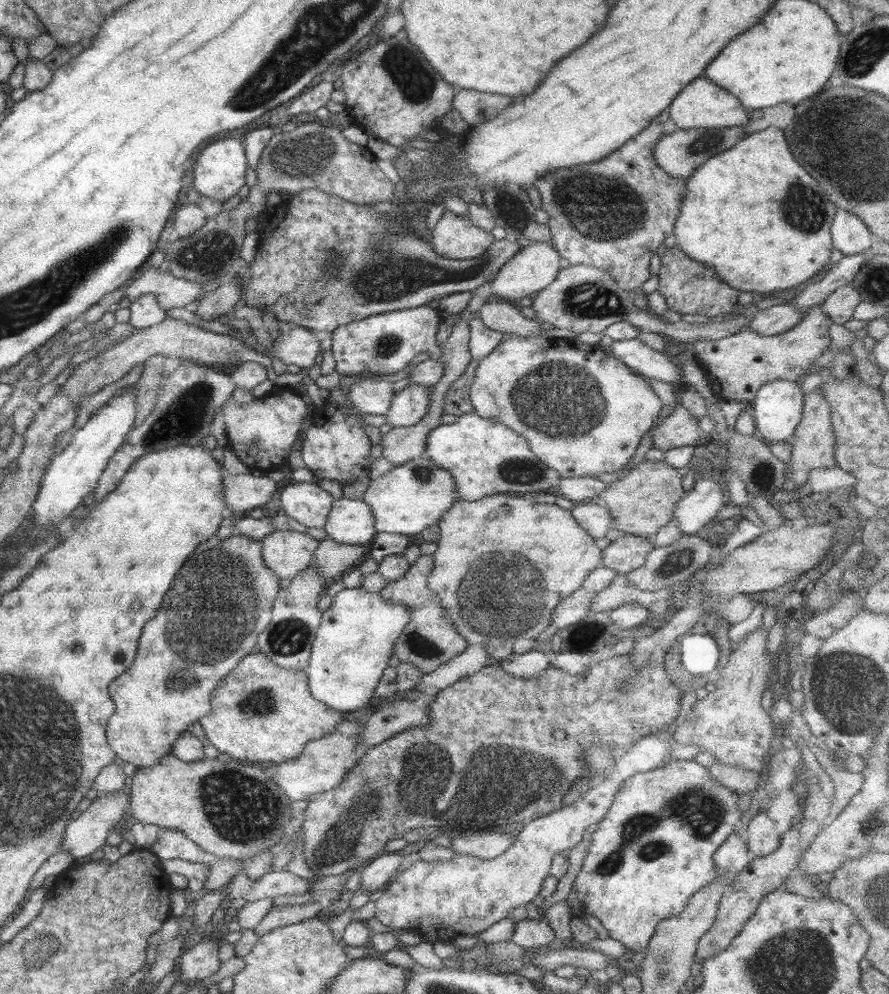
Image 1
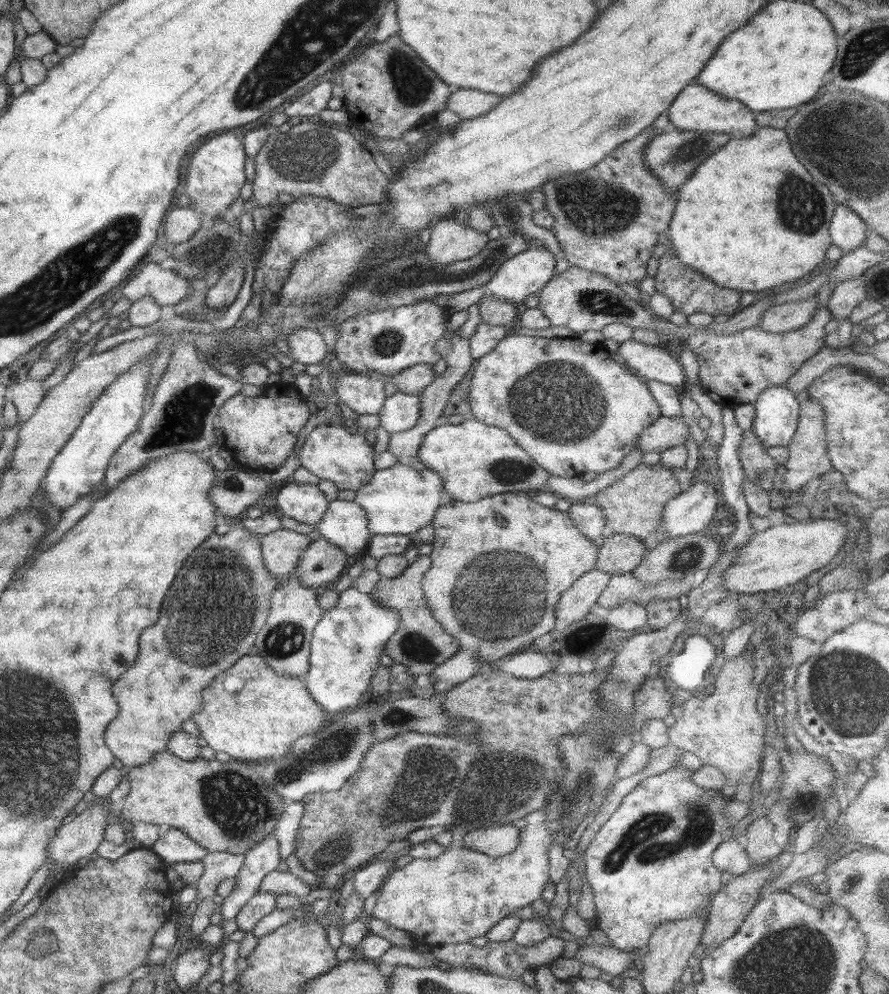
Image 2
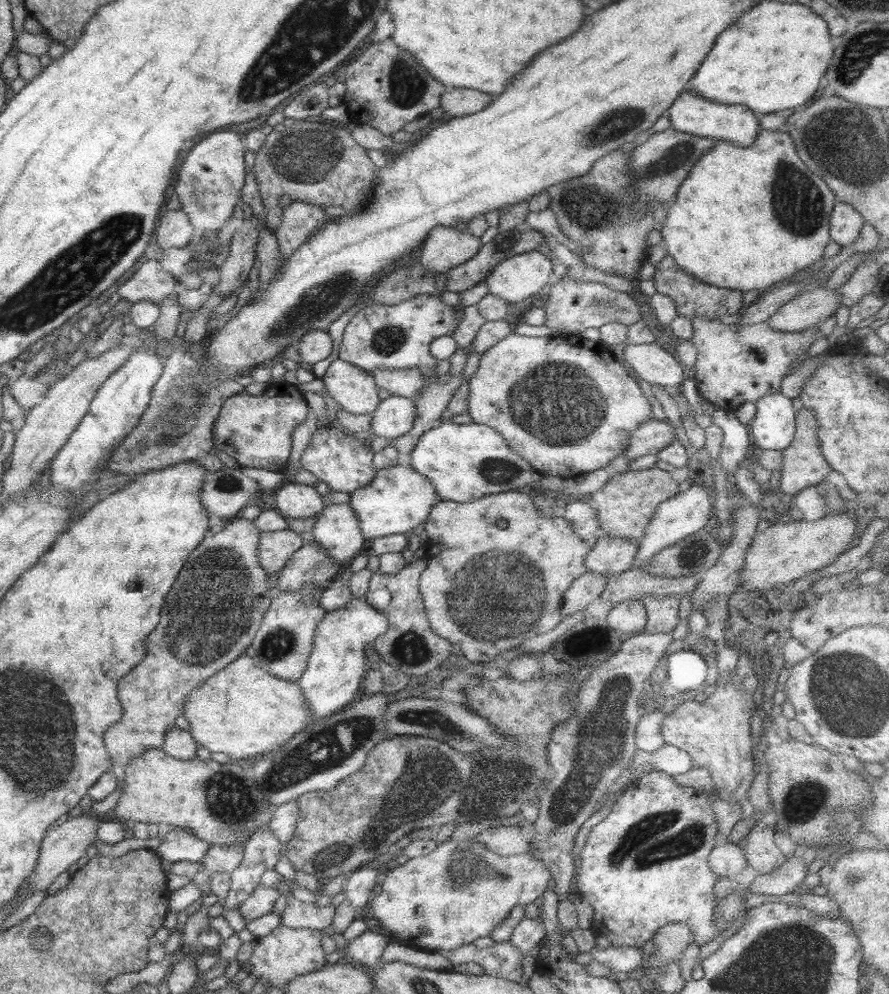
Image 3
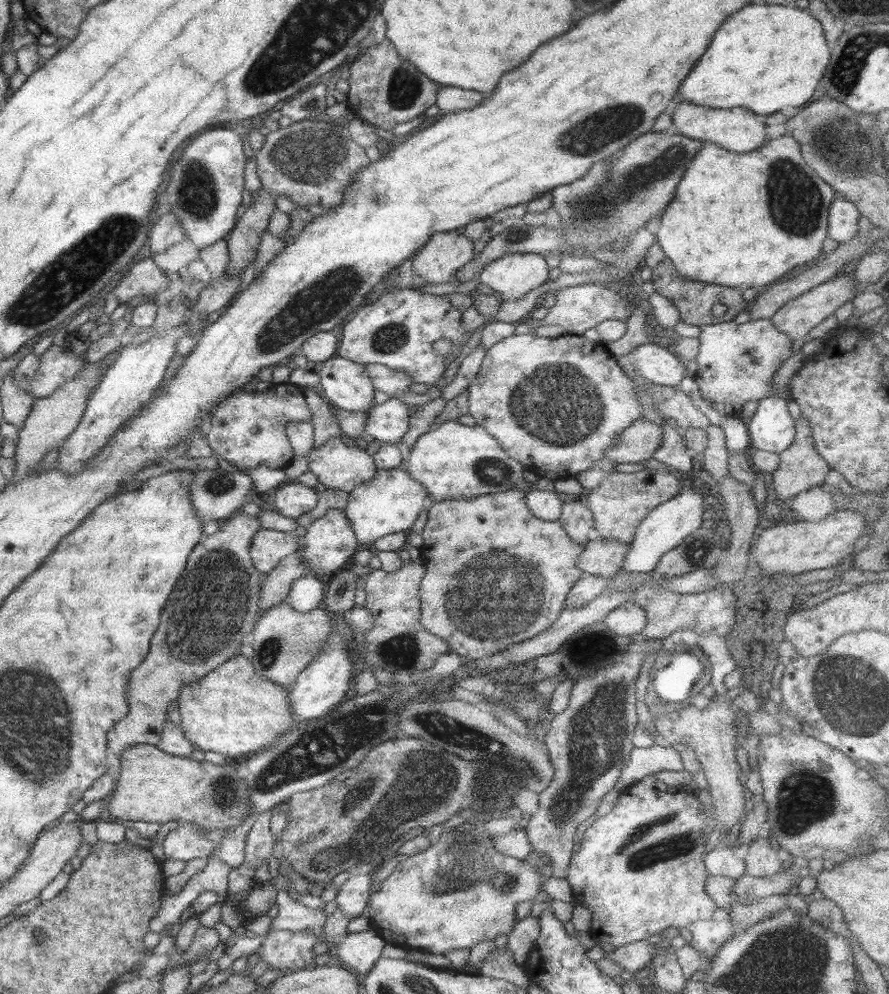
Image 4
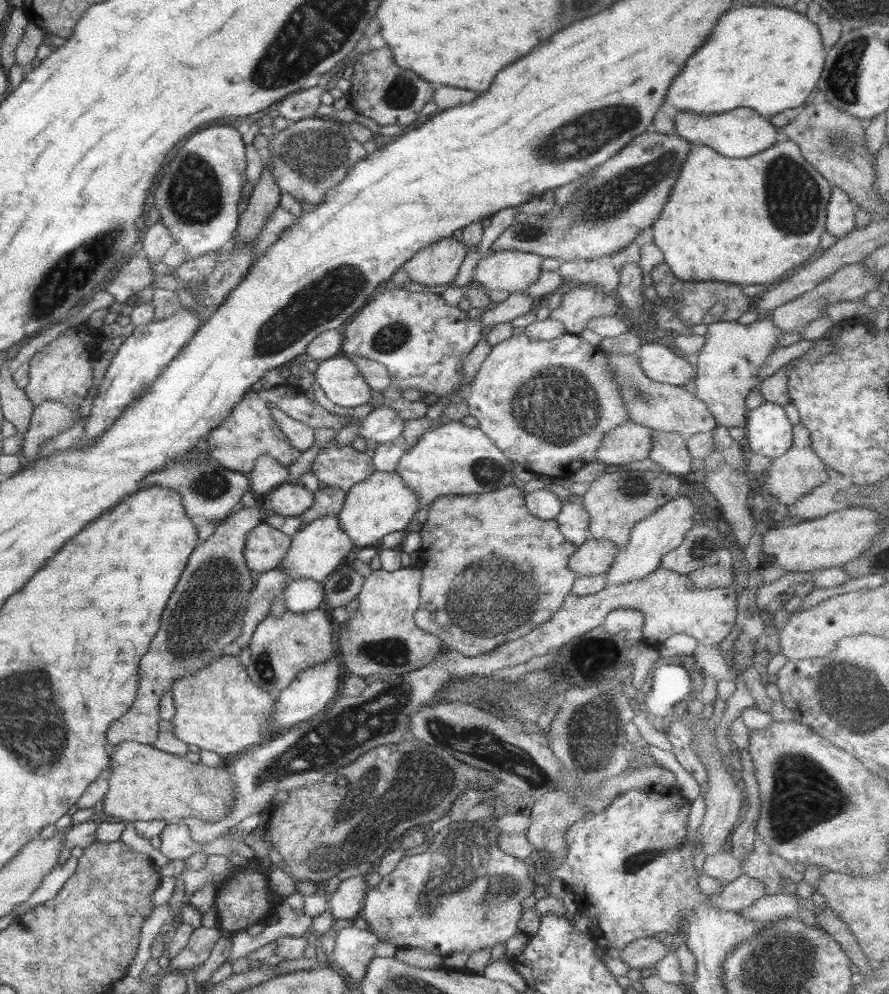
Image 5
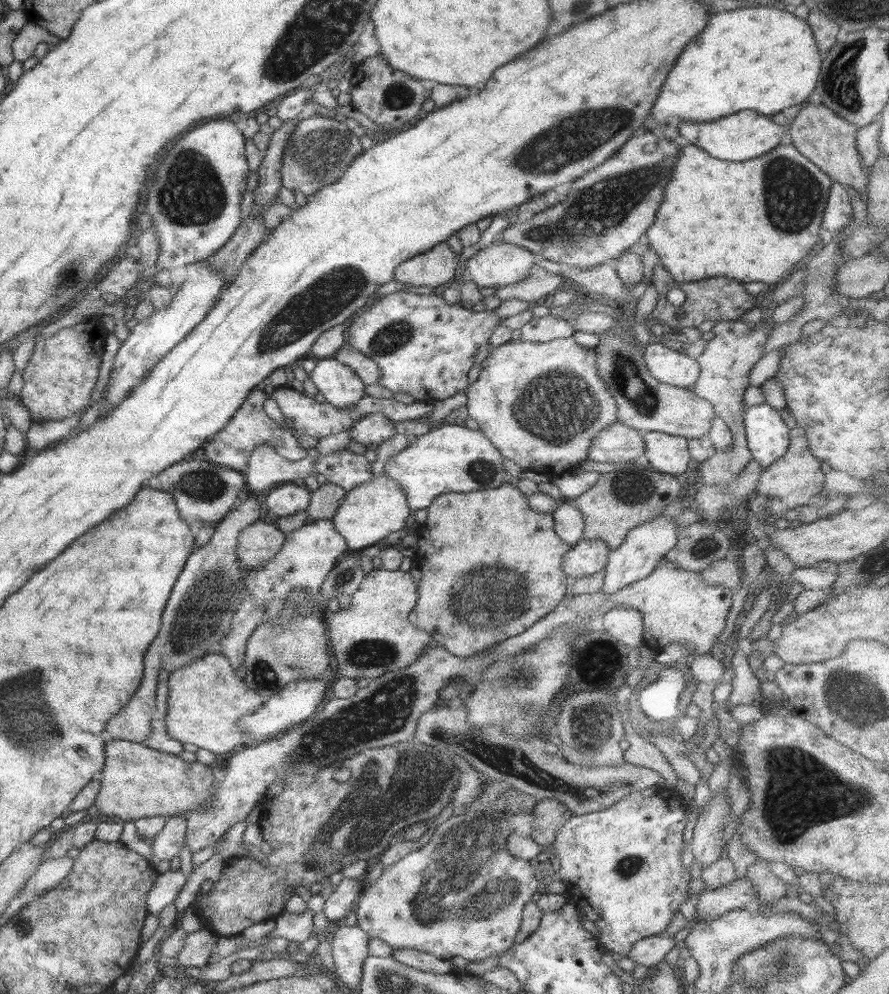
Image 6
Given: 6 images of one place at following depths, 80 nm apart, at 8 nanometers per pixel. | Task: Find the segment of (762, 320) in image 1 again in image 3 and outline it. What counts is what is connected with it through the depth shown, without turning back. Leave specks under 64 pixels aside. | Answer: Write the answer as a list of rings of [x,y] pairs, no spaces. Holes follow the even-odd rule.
[[[821,284],[812,291],[805,291],[802,295],[790,299],[786,304],[778,308],[776,312],[773,312],[766,322],[774,330],[802,333],[803,330],[818,325],[834,315],[840,305],[841,294],[839,293],[839,288],[826,288]]]

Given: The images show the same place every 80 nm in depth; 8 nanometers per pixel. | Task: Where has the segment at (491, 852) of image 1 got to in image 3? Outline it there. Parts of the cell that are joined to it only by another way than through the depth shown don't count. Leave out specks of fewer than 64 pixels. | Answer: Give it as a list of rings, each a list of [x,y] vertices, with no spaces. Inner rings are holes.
[[[504,825],[482,832],[478,834],[478,842],[498,855],[518,855],[531,851],[530,840],[522,836],[522,829],[518,825]]]

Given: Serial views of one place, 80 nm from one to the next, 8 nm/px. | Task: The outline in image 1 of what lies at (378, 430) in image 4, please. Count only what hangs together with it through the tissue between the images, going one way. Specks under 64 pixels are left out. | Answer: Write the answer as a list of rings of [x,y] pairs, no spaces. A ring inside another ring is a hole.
[[[412,385],[394,394],[390,411],[384,415],[392,428],[410,427],[418,424],[430,407],[430,388]]]

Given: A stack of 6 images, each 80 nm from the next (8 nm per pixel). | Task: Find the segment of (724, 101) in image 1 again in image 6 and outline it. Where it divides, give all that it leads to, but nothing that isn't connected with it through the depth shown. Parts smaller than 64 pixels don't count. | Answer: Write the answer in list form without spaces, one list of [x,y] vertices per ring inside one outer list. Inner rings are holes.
[[[750,109],[739,110],[737,113],[706,122],[681,120],[678,130],[691,145],[699,146],[712,158],[730,162],[742,162],[742,160],[752,160],[752,158],[763,156],[769,150],[776,148],[783,134],[788,131],[785,126],[774,123],[770,116],[767,117]]]

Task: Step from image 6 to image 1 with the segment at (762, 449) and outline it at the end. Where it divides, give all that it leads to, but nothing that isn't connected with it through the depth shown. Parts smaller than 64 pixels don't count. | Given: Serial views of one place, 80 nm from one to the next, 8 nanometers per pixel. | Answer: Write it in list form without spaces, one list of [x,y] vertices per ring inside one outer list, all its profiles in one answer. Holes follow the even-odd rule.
[[[774,380],[760,387],[752,403],[756,434],[766,442],[790,442],[802,418],[804,396],[802,387],[796,381]]]

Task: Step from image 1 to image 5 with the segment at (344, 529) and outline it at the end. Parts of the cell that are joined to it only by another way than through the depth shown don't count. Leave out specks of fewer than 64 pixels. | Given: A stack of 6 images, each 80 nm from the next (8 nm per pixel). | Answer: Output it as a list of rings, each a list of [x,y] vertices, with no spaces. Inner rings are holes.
[[[337,516],[320,517],[292,536],[290,548],[277,567],[287,574],[286,584],[296,579],[310,579],[322,585],[326,577],[344,562],[354,546],[348,534],[341,528]]]

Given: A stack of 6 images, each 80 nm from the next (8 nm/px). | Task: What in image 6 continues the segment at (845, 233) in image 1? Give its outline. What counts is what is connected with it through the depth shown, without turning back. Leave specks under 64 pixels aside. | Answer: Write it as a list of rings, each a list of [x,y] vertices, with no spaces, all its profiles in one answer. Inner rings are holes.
[[[835,180],[831,183],[821,226],[833,235],[844,230],[853,220],[852,205],[850,205],[847,189],[843,184]]]

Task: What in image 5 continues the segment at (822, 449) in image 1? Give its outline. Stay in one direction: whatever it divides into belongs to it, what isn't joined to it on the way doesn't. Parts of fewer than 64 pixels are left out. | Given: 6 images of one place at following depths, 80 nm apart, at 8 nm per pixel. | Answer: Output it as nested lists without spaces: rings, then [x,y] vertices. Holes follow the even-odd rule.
[[[802,423],[793,426],[792,445],[782,456],[773,460],[771,468],[760,479],[760,488],[768,489],[768,492],[775,497],[778,509],[798,502],[800,497],[808,494],[817,486],[823,485],[828,480],[826,465],[818,458],[812,450],[808,430]]]

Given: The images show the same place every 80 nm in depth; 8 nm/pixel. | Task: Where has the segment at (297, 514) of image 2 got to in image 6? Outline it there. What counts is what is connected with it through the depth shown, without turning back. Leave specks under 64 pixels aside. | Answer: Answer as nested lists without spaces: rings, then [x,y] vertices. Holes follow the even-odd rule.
[[[285,483],[265,493],[264,512],[286,517],[309,508],[311,491],[303,483]]]

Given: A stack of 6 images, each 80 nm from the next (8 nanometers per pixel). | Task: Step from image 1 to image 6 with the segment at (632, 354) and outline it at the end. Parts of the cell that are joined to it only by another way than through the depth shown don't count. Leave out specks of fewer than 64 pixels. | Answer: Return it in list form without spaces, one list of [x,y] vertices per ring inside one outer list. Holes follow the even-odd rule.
[[[653,340],[643,346],[643,359],[650,375],[659,382],[688,389],[698,381],[700,366],[677,346]]]

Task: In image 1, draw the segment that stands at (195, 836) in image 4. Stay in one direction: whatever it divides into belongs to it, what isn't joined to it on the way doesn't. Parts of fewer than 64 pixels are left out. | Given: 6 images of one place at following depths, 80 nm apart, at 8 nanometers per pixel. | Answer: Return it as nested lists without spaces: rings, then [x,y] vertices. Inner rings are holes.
[[[165,829],[149,849],[161,861],[180,858],[180,860],[188,860],[188,862],[204,863],[208,862],[208,858],[210,858],[210,854],[200,849],[177,829]]]

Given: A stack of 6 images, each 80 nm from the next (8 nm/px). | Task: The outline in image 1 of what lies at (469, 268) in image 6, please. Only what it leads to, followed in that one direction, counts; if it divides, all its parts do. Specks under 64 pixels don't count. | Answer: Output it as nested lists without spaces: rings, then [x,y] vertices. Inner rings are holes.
[[[523,242],[519,247],[519,252],[499,268],[497,275],[490,282],[492,297],[513,303],[532,292],[544,290],[551,282],[554,282],[559,273],[560,258],[558,251],[549,242]]]

